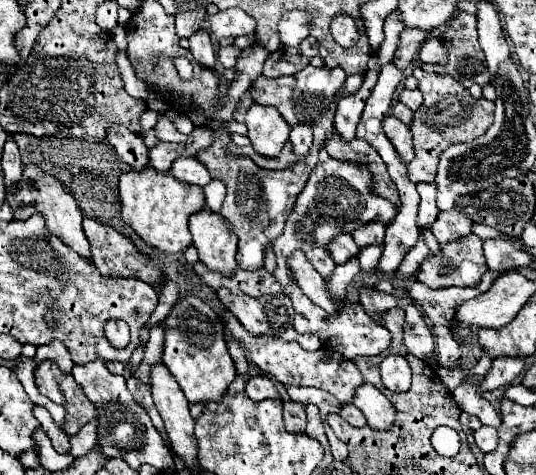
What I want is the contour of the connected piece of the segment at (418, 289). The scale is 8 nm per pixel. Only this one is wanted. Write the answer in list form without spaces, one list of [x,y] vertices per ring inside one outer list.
[[[488,271],[476,287],[450,287],[450,289],[428,289],[426,285],[412,279],[406,283],[404,293],[410,301],[414,301],[422,309],[422,313],[428,319],[432,319],[432,323],[448,325],[450,319],[454,317],[456,307],[488,291],[492,287],[492,281],[496,281],[496,277],[500,277],[500,273]]]

